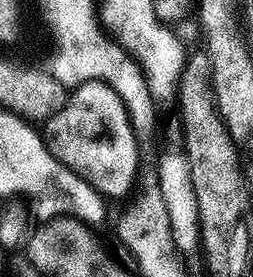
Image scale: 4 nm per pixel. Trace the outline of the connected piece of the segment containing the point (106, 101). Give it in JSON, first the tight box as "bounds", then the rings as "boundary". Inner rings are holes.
{"bounds":[42,80,138,200],"boundary":[[[91,80],[75,85],[68,104],[62,106],[58,114],[48,117],[42,135],[54,158],[90,182],[101,196],[120,200],[131,190],[132,183],[137,183],[138,134],[132,129],[132,120],[124,109],[122,98],[109,84]]]}

